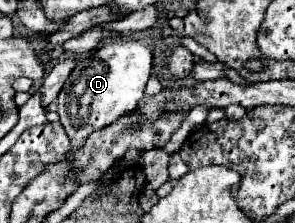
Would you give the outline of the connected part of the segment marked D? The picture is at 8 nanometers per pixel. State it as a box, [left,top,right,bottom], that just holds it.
[56,36,152,146]

